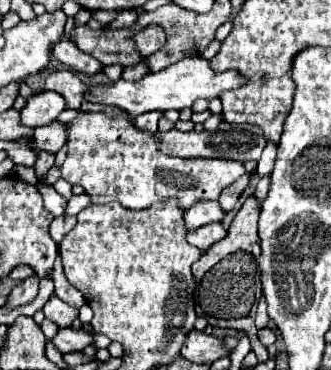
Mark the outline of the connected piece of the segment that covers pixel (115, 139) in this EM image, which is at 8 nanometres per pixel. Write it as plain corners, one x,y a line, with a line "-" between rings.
84,112
80,114
76,120
72,120
68,124
68,156
66,156
66,162
62,164
62,178
70,184
80,184
90,196
92,196
92,202
94,204
104,204
104,198
114,198
118,200
124,208
134,208
134,210
142,210
142,208
148,208
150,204
154,202
160,202
160,200
166,200
170,196
176,196
178,202
180,202
180,208
182,210
188,210
192,206
192,202
196,200
218,200
218,194
220,190
224,190
226,186
230,186
232,182
236,182
240,176
244,176
246,170
244,170
244,164
238,164
234,160
206,160
206,158
192,158
192,160
184,160
184,158
170,158
166,154
162,154
158,148
156,148
156,142
154,142
154,136
148,134
148,132
142,132
142,130
136,130
134,124
128,120
128,118
108,118
106,114
92,114
92,112

